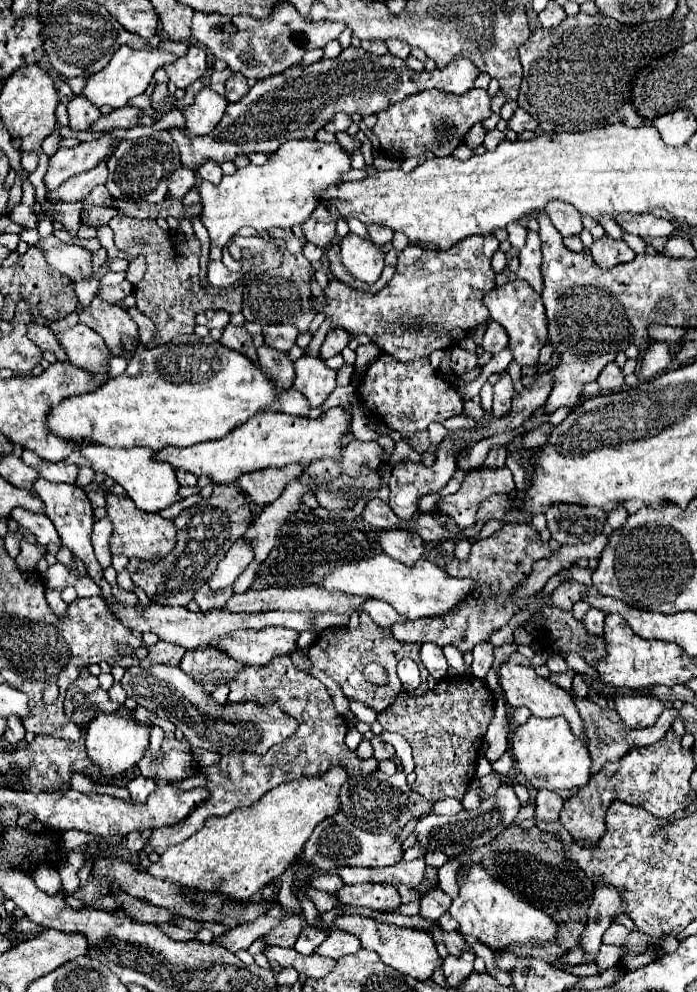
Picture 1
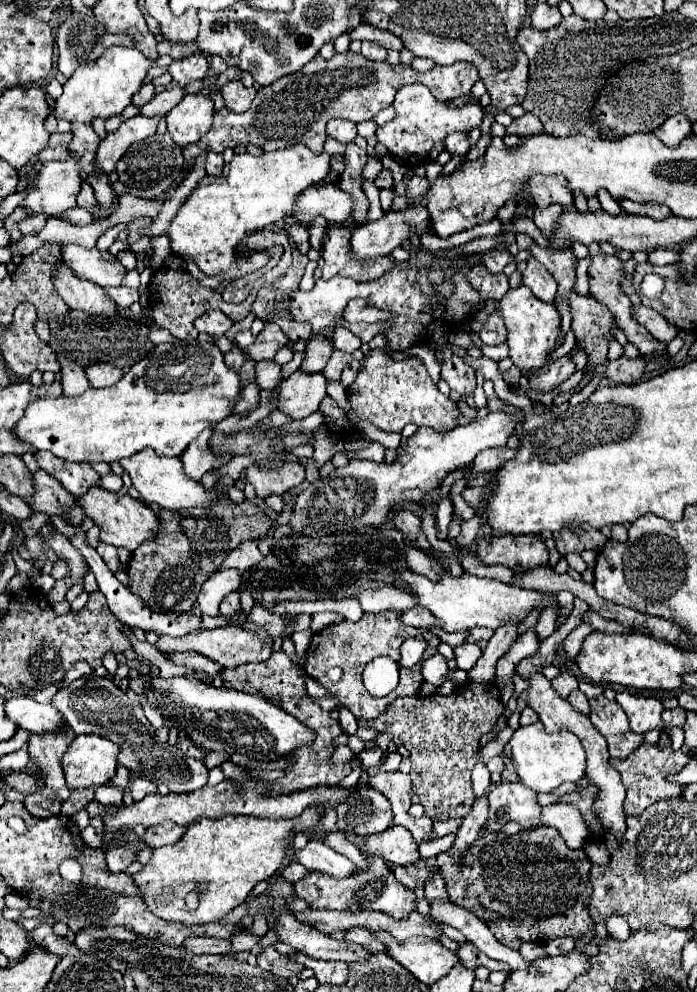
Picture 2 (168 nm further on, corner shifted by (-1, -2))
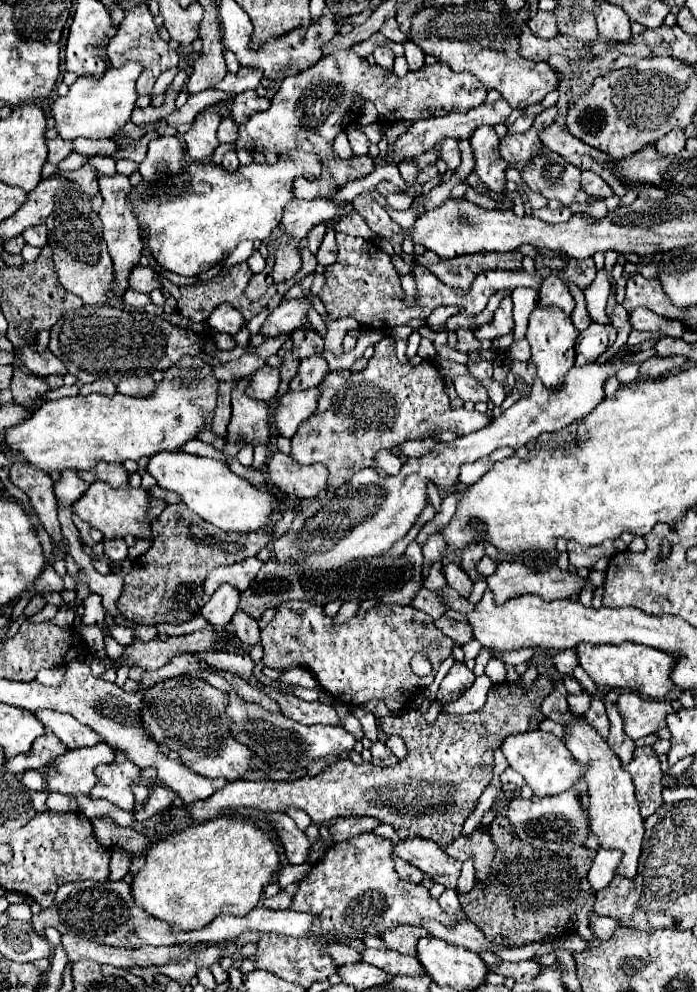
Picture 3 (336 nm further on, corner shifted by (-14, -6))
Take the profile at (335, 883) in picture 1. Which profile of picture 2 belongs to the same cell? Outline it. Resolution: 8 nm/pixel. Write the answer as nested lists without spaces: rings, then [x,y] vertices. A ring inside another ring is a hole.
[[[288,863],[288,865],[282,869],[280,877],[284,877],[284,879],[290,881],[290,883],[296,883],[296,881],[300,881],[302,875],[306,875],[306,873],[308,873],[308,869],[306,869],[304,865],[300,865],[300,863]]]

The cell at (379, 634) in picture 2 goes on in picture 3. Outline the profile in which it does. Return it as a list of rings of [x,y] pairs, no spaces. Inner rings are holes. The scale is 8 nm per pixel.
[[[287,601],[287,603],[277,607],[277,615],[265,629],[261,629],[261,645],[265,649],[263,661],[265,661],[267,667],[291,669],[291,667],[301,665],[317,677],[317,681],[319,681],[319,685],[325,693],[329,693],[333,699],[339,699],[341,703],[363,705],[369,699],[377,697],[377,699],[385,699],[391,713],[403,715],[407,711],[411,699],[421,695],[433,683],[435,671],[451,655],[453,639],[443,635],[433,625],[433,619],[429,615],[425,615],[423,611],[417,611],[409,605],[405,605],[405,607],[403,605],[391,605],[391,607],[389,605],[377,605],[377,607],[371,607],[367,611],[365,621],[359,621],[359,619],[353,617],[347,623],[343,623],[341,627],[335,627],[332,619],[324,614],[323,607],[313,605],[309,601]],[[417,653],[425,653],[431,659],[431,665],[433,665],[431,675],[417,677],[413,673],[409,661]]]

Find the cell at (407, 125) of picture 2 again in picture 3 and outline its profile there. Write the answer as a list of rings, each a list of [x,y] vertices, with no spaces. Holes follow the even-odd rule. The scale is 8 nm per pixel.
[[[481,125],[471,135],[471,147],[475,155],[474,172],[491,189],[501,193],[506,186],[505,167],[507,163],[499,153],[499,137],[491,125]]]

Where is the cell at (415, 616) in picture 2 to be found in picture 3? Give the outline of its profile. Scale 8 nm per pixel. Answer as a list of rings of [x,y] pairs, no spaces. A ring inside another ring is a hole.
[[[441,617],[441,619],[435,621],[435,625],[437,625],[437,629],[441,629],[447,637],[451,637],[459,645],[463,645],[463,643],[473,639],[471,627],[467,623],[459,623],[459,621],[453,621],[449,617]]]

